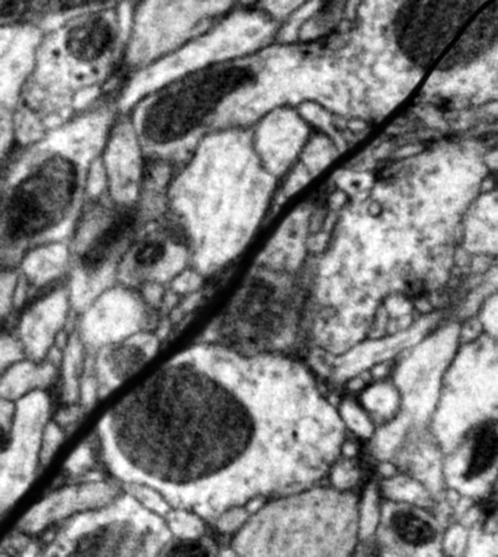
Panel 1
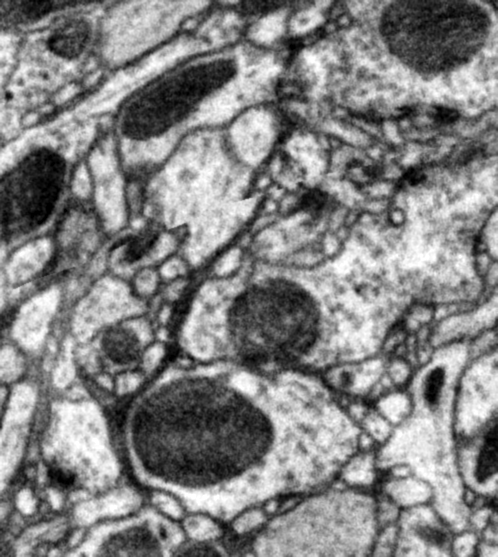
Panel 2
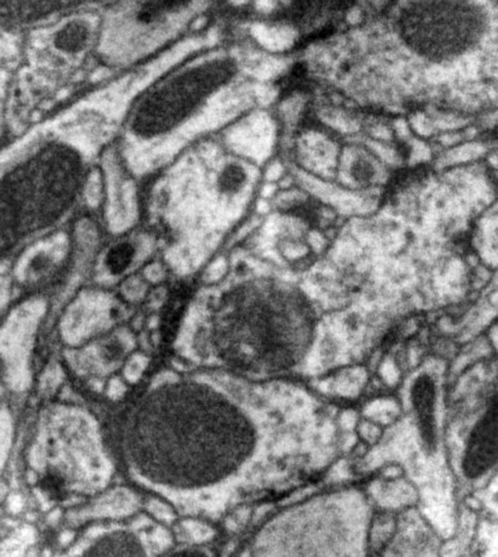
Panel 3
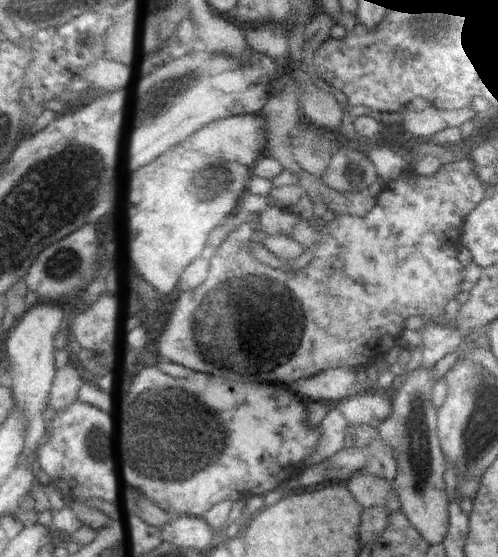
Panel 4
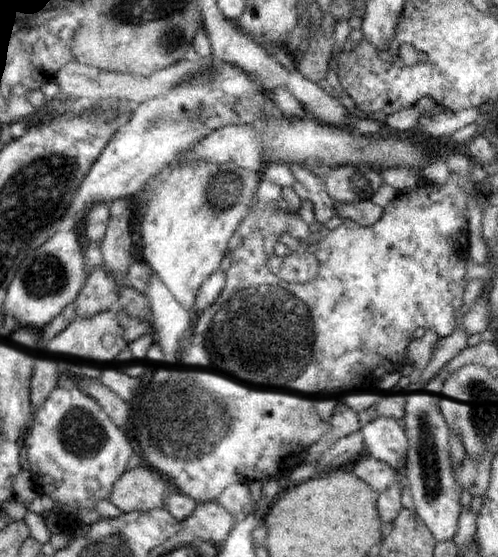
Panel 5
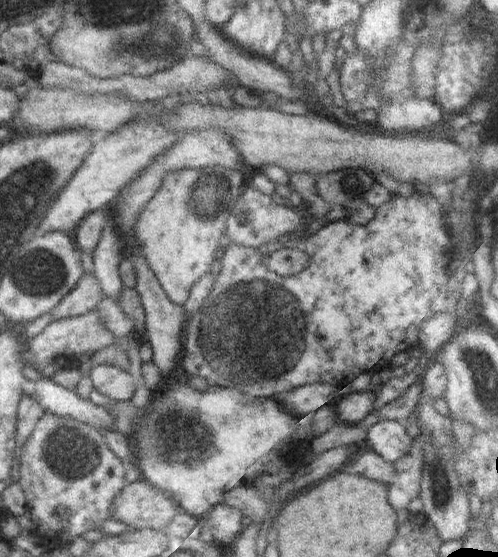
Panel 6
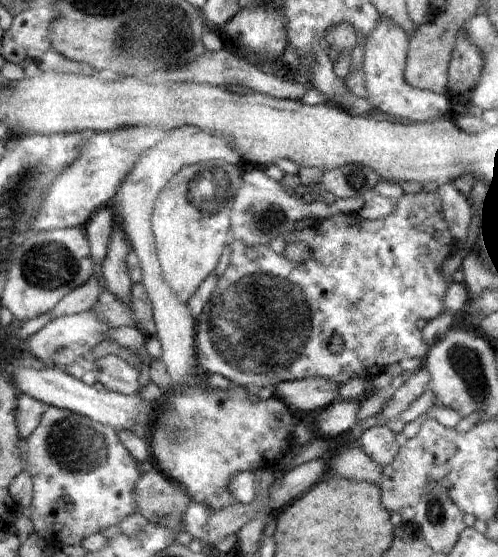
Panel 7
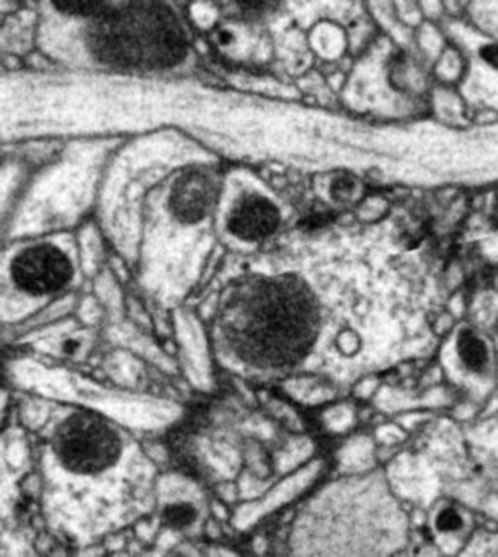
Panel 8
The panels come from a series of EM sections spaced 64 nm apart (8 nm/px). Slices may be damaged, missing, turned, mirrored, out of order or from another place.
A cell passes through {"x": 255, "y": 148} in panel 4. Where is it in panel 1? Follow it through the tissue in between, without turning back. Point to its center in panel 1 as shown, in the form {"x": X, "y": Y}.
{"x": 278, "y": 138}

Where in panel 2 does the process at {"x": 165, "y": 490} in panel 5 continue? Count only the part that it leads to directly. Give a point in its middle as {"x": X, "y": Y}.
{"x": 118, "y": 503}

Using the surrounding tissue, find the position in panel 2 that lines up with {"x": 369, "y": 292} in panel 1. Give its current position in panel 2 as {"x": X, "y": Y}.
{"x": 389, "y": 300}

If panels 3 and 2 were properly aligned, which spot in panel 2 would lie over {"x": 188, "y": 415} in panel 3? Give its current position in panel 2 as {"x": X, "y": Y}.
{"x": 197, "y": 412}

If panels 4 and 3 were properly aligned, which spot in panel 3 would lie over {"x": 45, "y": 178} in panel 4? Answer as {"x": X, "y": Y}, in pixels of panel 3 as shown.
{"x": 26, "y": 178}

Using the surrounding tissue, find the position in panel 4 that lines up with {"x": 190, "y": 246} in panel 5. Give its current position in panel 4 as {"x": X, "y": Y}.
{"x": 167, "y": 238}

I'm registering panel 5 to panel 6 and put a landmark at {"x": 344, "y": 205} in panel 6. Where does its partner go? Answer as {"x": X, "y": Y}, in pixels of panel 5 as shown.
{"x": 352, "y": 207}

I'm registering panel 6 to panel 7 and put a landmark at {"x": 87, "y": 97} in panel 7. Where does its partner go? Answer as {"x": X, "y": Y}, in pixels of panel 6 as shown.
{"x": 79, "y": 104}

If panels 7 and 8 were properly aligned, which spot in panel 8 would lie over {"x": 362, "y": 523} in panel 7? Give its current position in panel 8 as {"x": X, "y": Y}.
{"x": 374, "y": 521}

